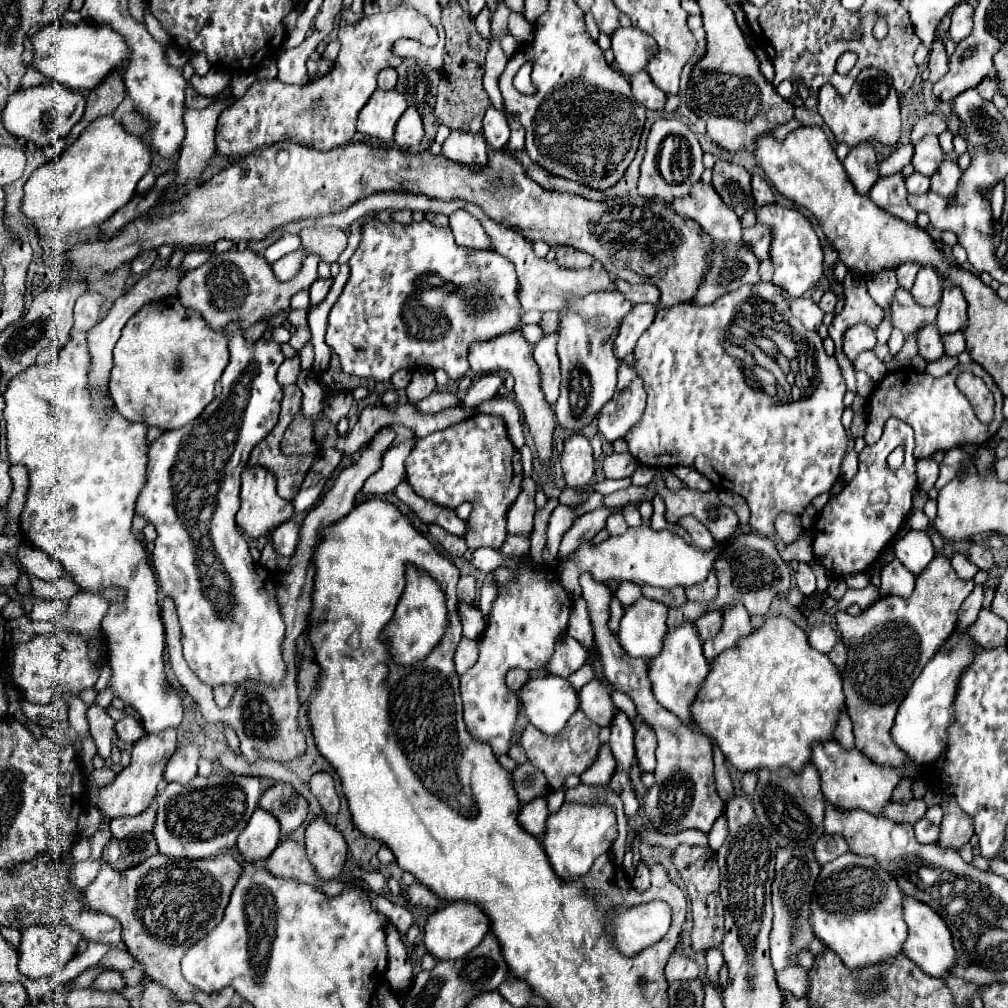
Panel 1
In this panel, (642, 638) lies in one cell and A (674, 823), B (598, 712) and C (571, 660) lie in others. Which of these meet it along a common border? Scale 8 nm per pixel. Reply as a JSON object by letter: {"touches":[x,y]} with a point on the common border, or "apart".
{"A":{"touches":[627,652]},"B":"apart","C":"apart"}

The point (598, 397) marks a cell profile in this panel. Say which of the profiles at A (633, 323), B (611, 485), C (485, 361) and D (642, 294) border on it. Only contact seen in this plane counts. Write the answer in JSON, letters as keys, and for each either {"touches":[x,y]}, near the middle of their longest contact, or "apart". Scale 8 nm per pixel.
{"A":{"touches":[616,335]},"B":"apart","C":{"touches":[555,415]},"D":{"touches":[624,296]}}

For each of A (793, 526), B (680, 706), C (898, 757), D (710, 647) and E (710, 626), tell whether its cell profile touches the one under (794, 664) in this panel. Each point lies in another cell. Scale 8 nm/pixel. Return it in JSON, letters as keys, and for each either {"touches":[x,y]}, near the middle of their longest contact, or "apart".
{"A":"apart","B":{"touches":[696,696]},"C":{"touches":[843,692]},"D":{"touches":[732,648]},"E":"apart"}

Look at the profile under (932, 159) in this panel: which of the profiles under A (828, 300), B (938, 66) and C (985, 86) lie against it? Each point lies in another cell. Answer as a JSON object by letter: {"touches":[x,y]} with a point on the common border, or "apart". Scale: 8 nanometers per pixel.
{"A":"apart","B":"apart","C":"apart"}

